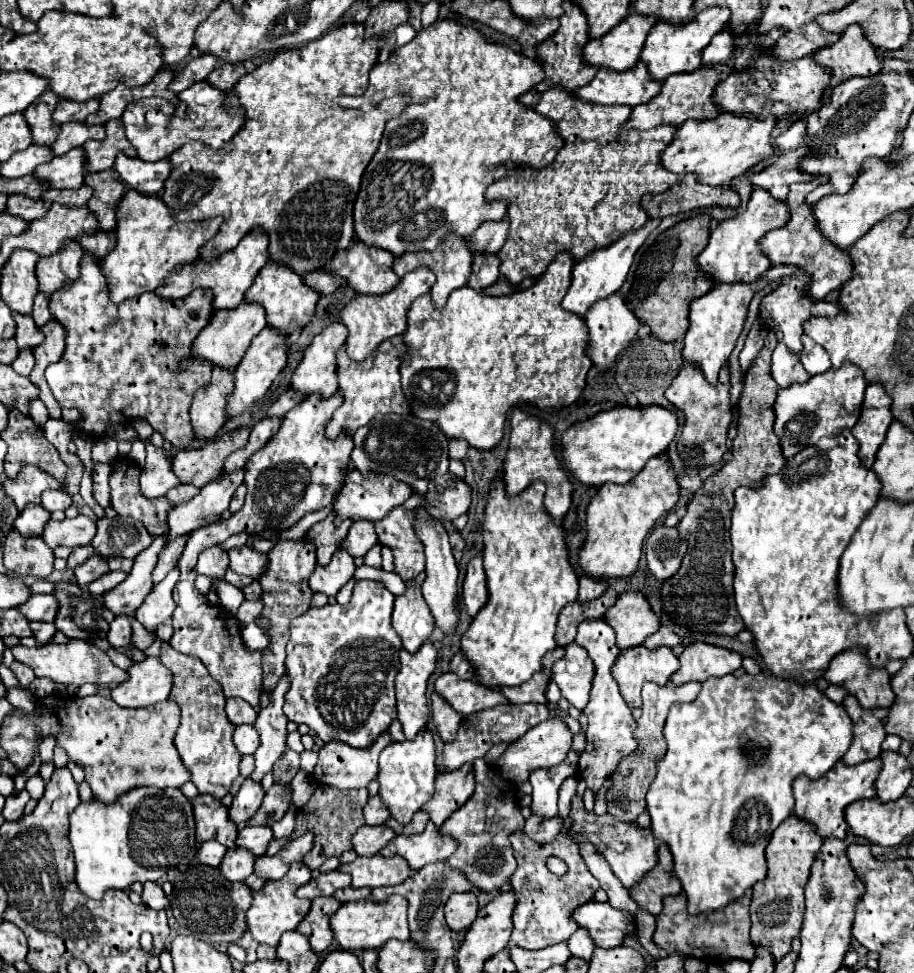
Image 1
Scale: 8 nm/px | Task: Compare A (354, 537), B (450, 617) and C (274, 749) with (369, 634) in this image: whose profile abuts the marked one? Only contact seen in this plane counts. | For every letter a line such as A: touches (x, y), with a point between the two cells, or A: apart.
A: apart
B: apart
C: touches (285, 695)

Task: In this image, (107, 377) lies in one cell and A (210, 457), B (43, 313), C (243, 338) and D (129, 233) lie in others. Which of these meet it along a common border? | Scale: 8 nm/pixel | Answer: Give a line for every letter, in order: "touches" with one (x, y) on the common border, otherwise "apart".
A: touches (194, 448)
B: touches (49, 306)
C: touches (195, 339)
D: touches (109, 291)

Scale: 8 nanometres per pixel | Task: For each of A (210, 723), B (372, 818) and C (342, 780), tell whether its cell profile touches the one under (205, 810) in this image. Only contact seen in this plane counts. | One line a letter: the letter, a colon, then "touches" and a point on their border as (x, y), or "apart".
A: touches (210, 795)
B: apart
C: apart

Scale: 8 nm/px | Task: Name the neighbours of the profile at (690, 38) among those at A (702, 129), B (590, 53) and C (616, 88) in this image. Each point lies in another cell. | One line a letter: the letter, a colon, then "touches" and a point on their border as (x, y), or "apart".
A: apart
B: touches (646, 38)
C: touches (649, 71)

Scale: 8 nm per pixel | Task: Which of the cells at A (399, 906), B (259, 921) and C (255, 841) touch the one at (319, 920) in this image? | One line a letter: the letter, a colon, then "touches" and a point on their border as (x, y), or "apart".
A: touches (330, 922)
B: touches (305, 915)
C: apart

